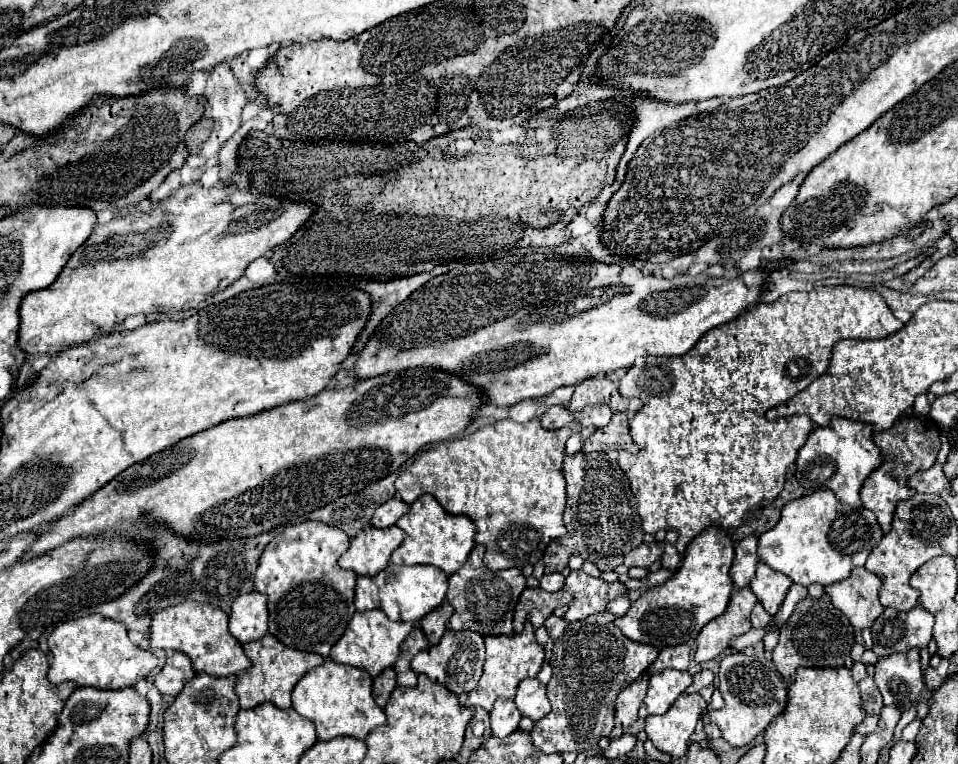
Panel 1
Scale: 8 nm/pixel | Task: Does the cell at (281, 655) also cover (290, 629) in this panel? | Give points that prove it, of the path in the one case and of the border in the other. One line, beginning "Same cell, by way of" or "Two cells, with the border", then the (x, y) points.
Two cells, with the border (268, 633), (273, 634), (279, 642), (282, 642), (289, 648), (326, 657)

